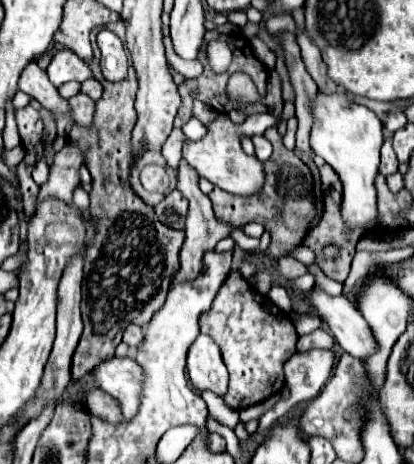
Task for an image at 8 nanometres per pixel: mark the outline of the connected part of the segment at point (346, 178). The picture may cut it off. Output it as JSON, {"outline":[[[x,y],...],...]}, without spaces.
{"outline":[[[344,92],[336,94],[318,94],[316,104],[314,104],[314,124],[312,124],[312,134],[310,134],[310,146],[314,154],[322,156],[338,174],[342,188],[344,188],[344,198],[342,198],[342,218],[348,228],[360,228],[360,230],[372,230],[376,228],[378,222],[378,204],[376,204],[376,186],[374,180],[378,176],[378,166],[380,166],[380,148],[382,148],[382,122],[380,118],[360,106],[350,102],[350,98]]]}

